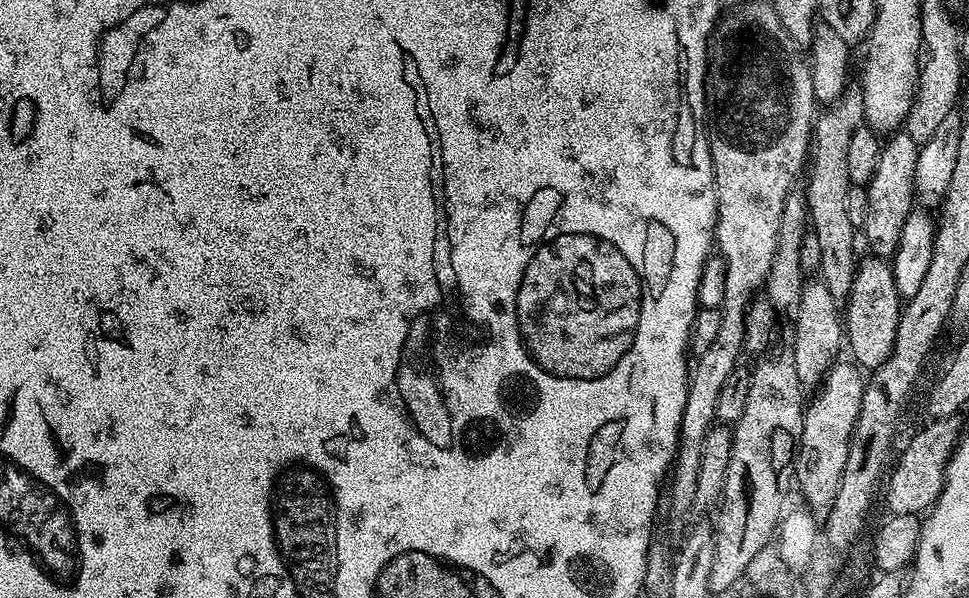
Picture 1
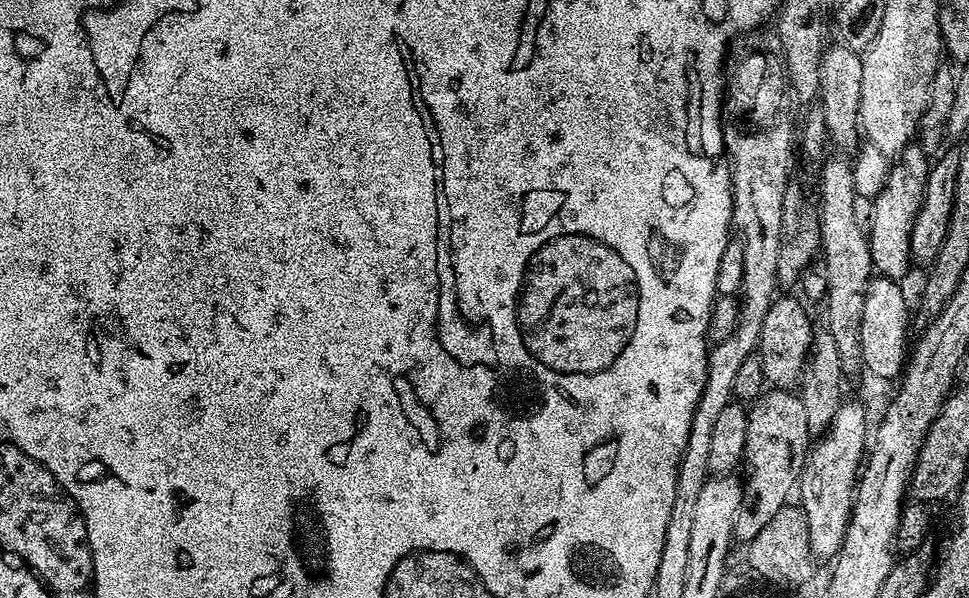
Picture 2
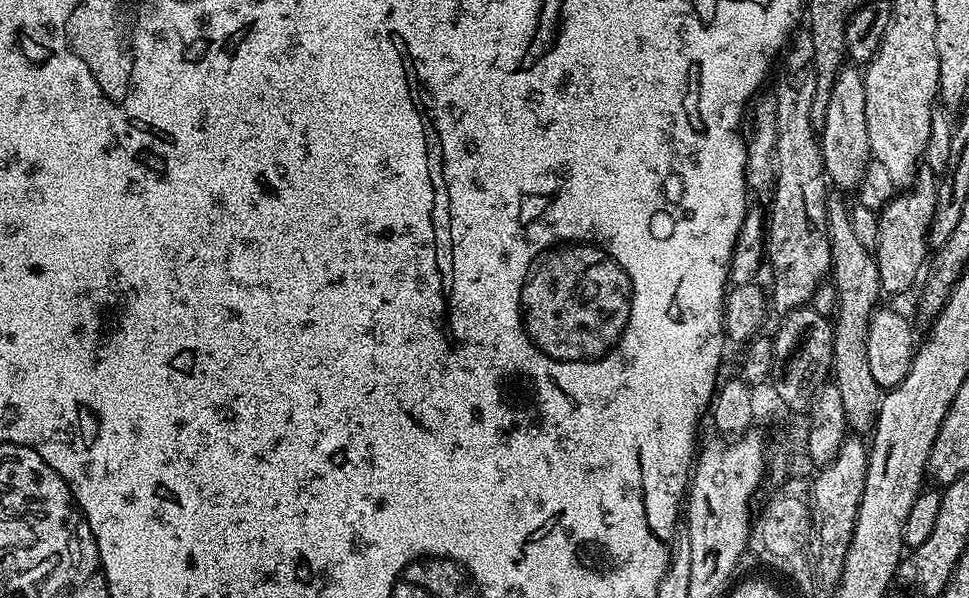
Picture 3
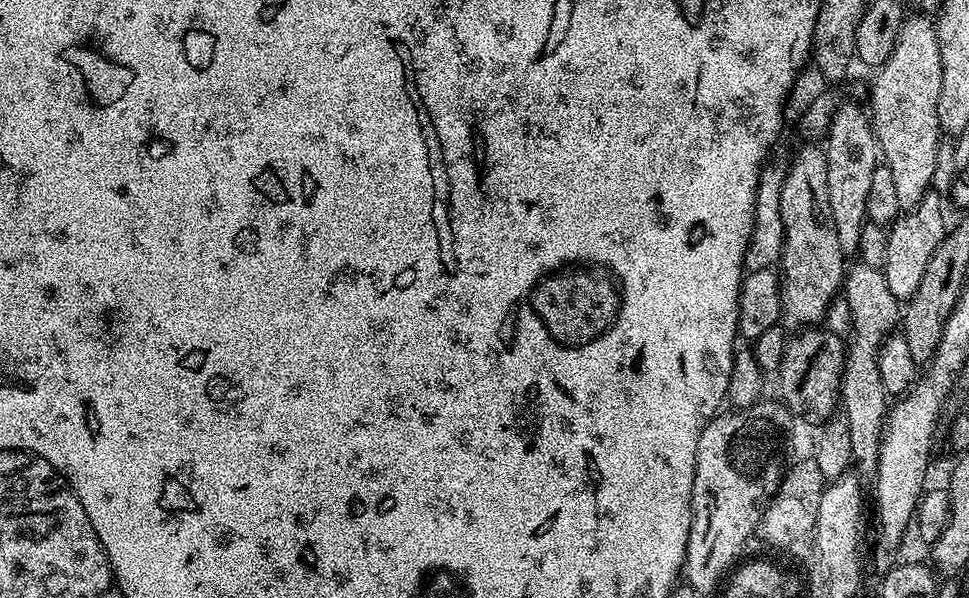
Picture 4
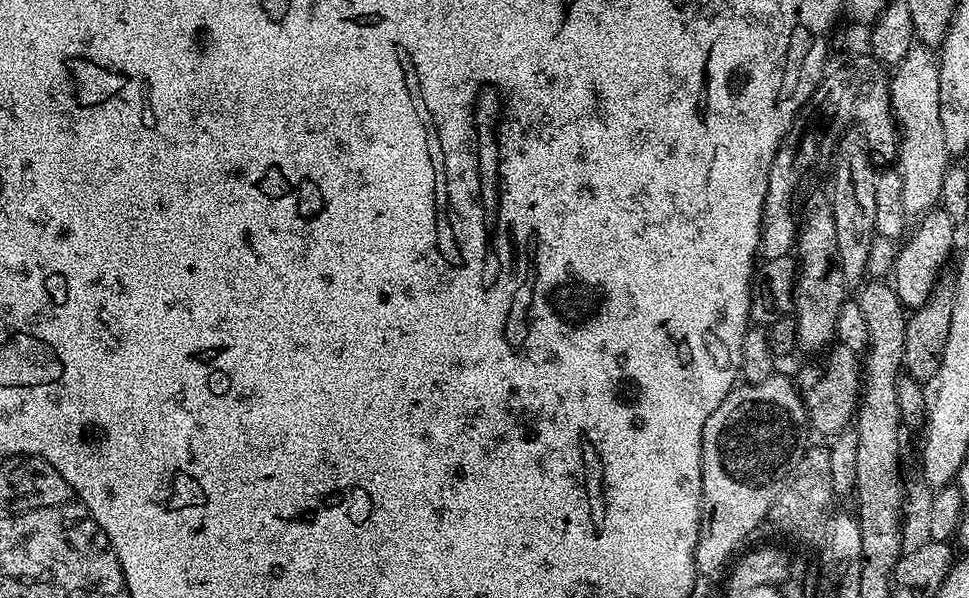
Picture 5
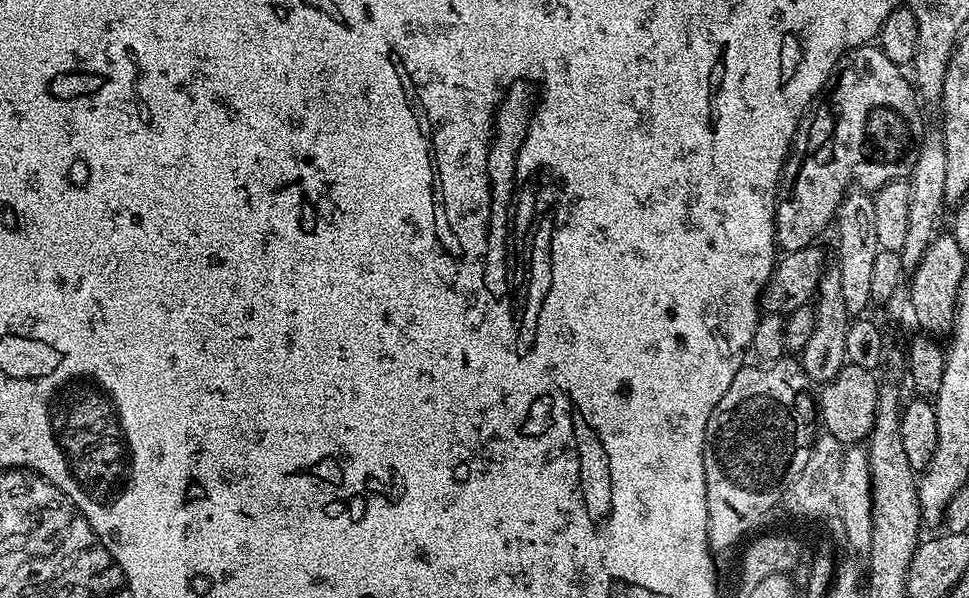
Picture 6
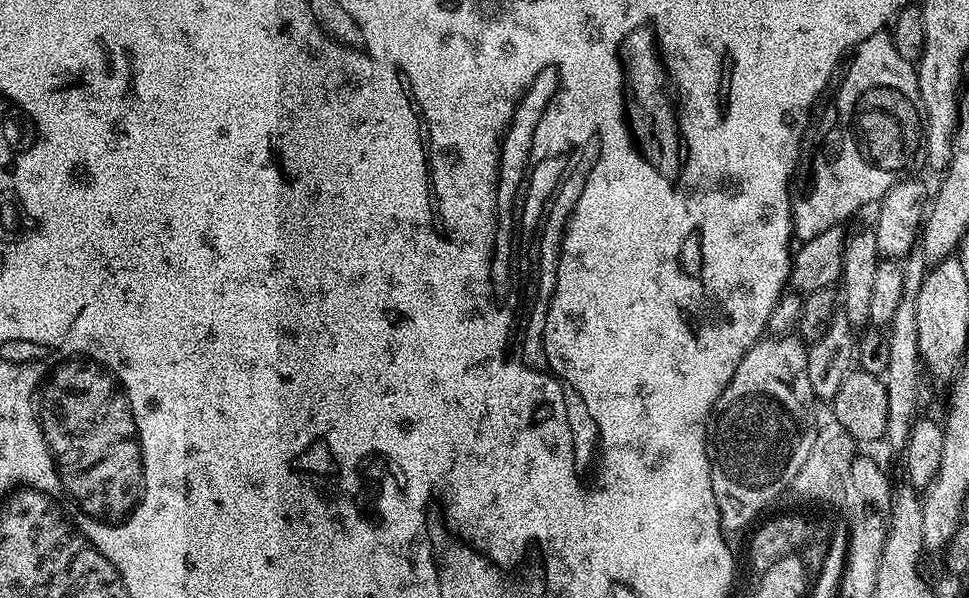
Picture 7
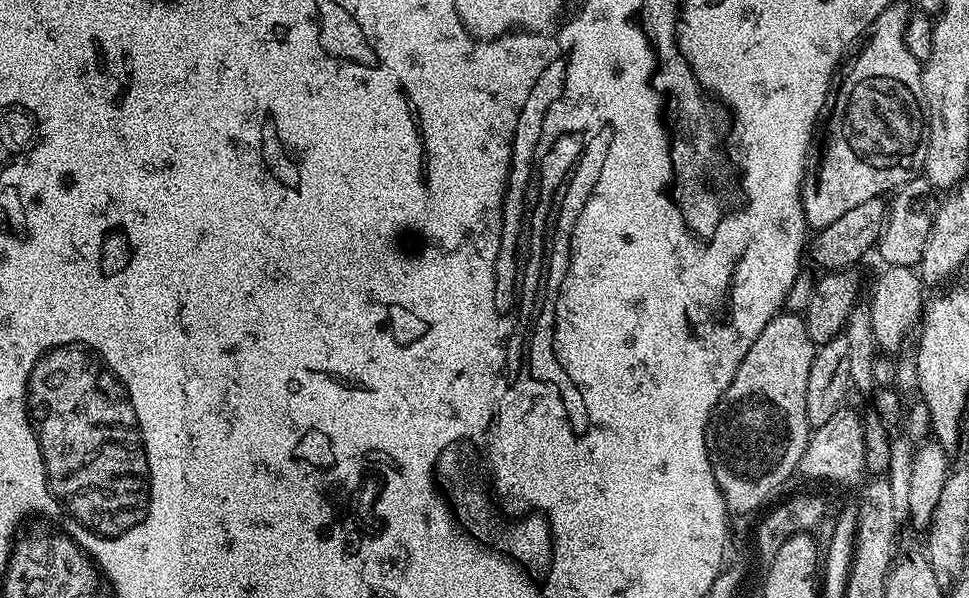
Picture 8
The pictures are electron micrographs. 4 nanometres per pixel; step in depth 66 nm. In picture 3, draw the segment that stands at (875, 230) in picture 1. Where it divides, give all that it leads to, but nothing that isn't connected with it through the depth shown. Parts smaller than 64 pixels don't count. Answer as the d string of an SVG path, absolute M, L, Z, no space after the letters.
M917 171L910 187L893 196L892 201L878 214L880 221L874 255L880 286L885 293L906 291L915 282L916 275L918 280L929 259L930 246L926 239L936 209L936 186L937 181L931 171Z

